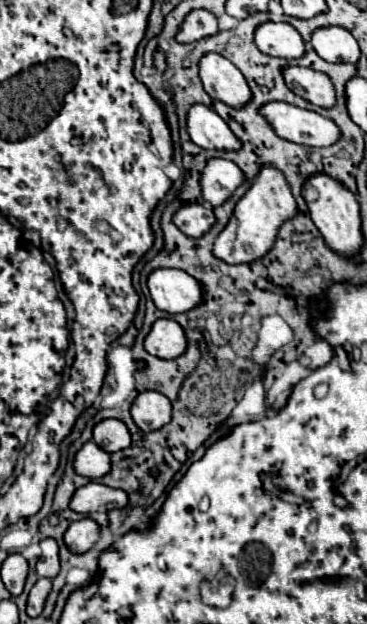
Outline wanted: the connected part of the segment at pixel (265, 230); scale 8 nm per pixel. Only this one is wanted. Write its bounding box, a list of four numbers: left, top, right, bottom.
[213,165,297,263]

